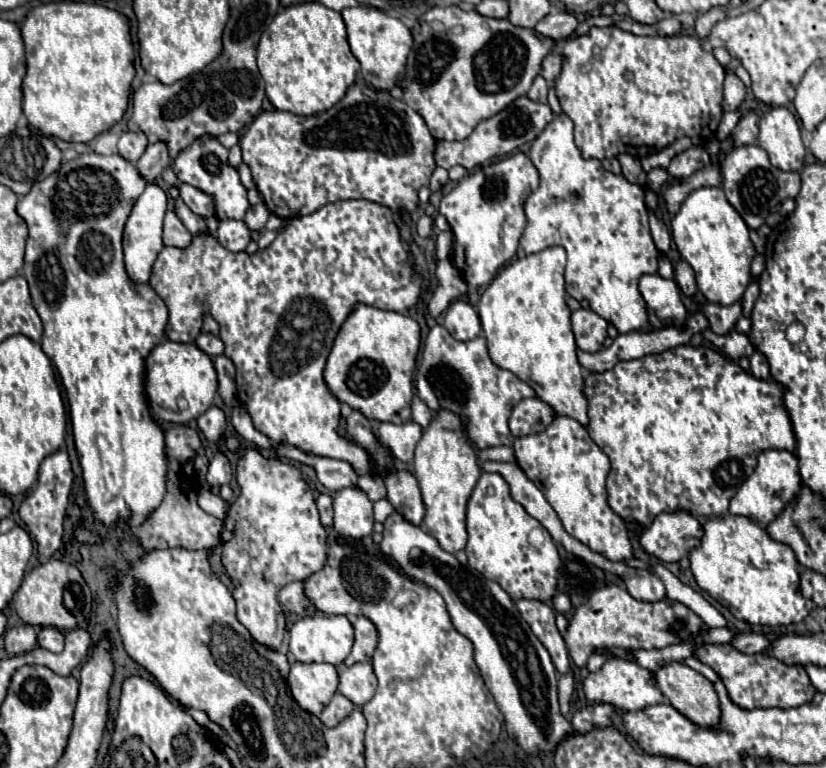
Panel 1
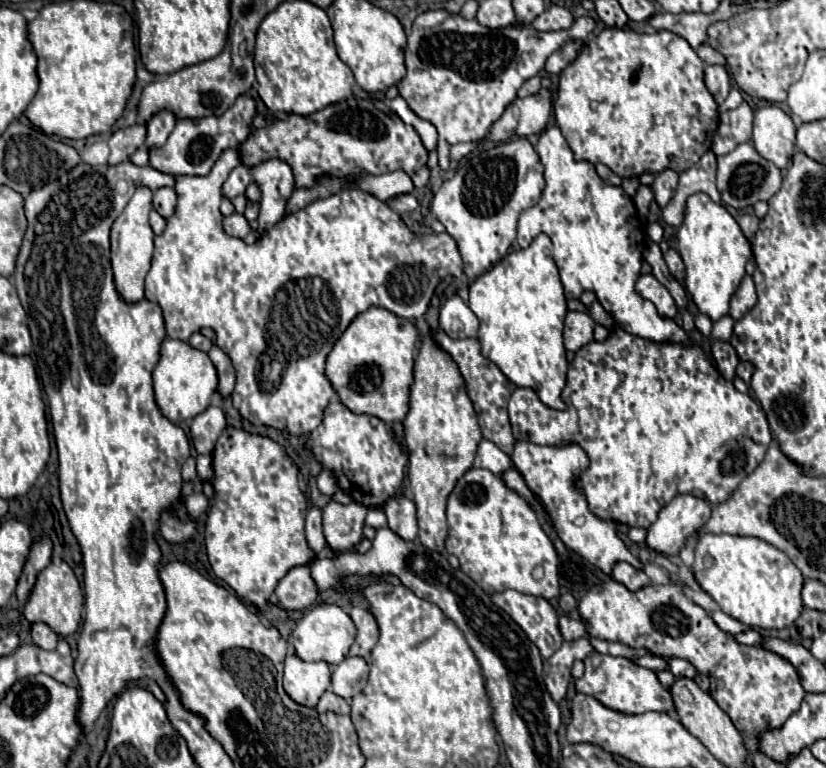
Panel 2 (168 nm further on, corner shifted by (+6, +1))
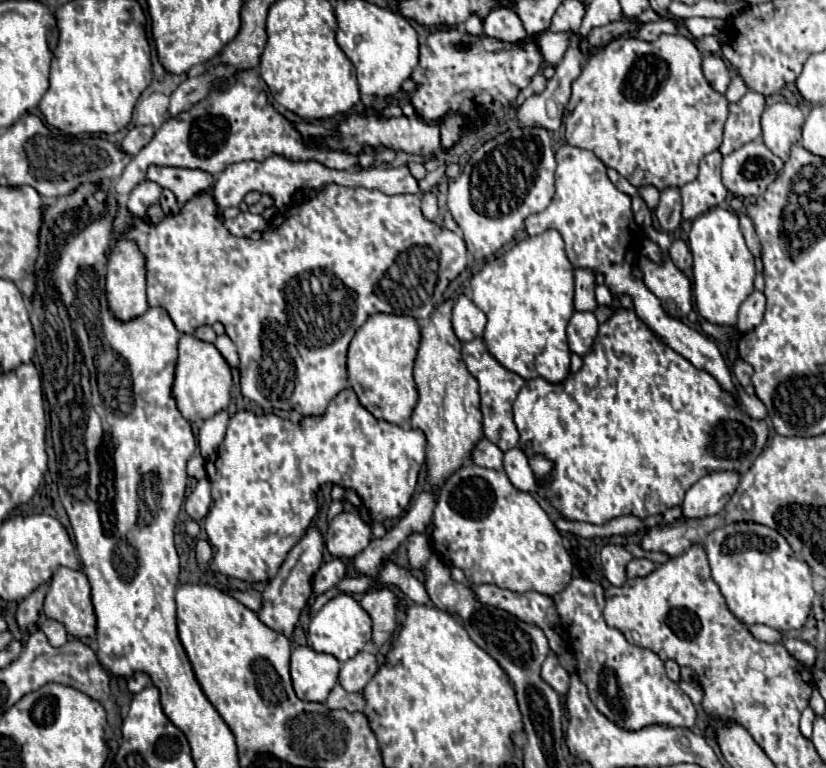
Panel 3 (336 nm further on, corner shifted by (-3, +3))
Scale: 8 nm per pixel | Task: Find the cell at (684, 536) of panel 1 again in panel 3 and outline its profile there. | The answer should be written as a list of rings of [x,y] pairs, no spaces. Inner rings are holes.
[[[734,471],[708,473],[688,489],[686,499],[682,503],[684,517],[700,519],[700,517],[716,515],[734,495],[738,481],[740,481],[740,473]]]

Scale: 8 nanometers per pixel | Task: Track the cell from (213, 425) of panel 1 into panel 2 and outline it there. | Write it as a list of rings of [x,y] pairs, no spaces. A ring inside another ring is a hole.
[[[207,407],[191,421],[191,437],[197,453],[211,453],[221,431],[225,431],[225,413],[219,407]]]

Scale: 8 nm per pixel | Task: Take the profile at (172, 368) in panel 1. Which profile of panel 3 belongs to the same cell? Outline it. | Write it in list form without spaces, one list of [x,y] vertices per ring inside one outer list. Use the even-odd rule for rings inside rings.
[[[182,335],[178,345],[178,365],[176,365],[176,379],[174,379],[174,399],[178,403],[180,413],[188,421],[204,421],[210,419],[214,413],[222,411],[230,403],[230,389],[232,389],[232,371],[226,359],[218,353],[212,343],[198,341],[194,335]]]

